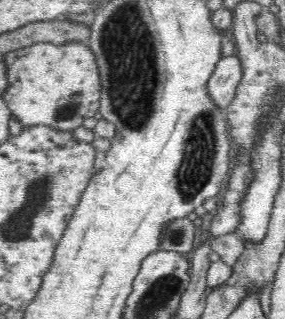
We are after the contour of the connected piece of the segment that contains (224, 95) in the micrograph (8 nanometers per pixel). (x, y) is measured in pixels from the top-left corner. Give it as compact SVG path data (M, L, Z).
M235 55L218 59L205 82L205 91L216 108L226 111L240 80L240 63Z

